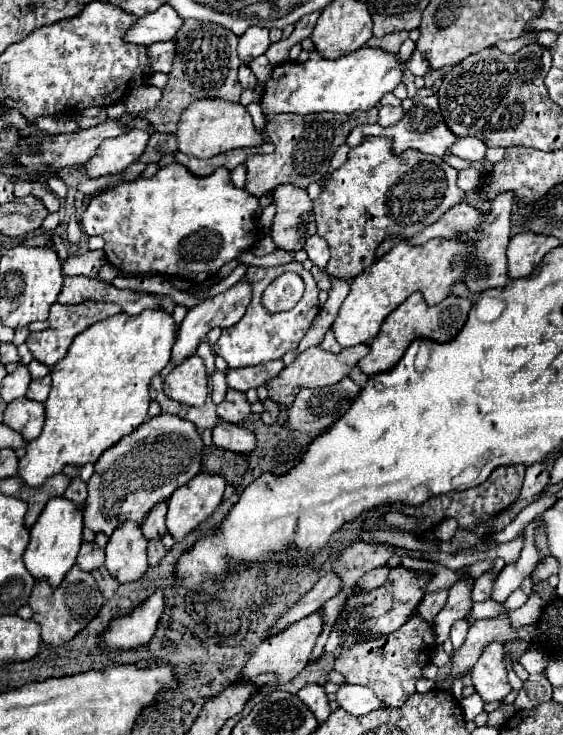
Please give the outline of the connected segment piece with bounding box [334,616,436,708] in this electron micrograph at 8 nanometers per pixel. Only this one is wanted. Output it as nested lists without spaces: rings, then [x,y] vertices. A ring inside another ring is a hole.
[[[410,616],[406,624],[384,638],[370,638],[354,644],[352,648],[340,648],[334,670],[342,672],[348,684],[372,688],[384,700],[386,708],[400,708],[406,698],[416,692],[416,680],[422,678],[420,670],[430,662],[434,646],[436,636],[432,632],[432,624],[420,620],[418,616]]]

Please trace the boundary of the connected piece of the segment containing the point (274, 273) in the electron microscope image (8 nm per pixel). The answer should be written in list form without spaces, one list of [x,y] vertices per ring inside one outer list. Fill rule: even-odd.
[[[290,262],[286,266],[276,266],[276,268],[260,268],[260,266],[250,266],[248,272],[246,272],[246,278],[252,282],[254,286],[254,298],[252,298],[252,304],[248,306],[244,318],[230,326],[230,328],[224,328],[218,342],[214,344],[214,352],[218,356],[222,356],[228,364],[228,368],[242,368],[242,366],[258,366],[258,364],[264,364],[264,362],[270,362],[270,360],[278,360],[282,358],[286,352],[292,352],[298,348],[298,342],[302,340],[304,332],[310,328],[316,312],[320,310],[318,306],[318,288],[316,288],[316,282],[312,280],[312,274],[308,270],[302,268],[302,264],[298,262]],[[282,272],[296,272],[306,288],[304,288],[304,294],[300,298],[300,302],[290,308],[290,310],[282,310],[282,312],[268,312],[264,306],[262,306],[262,294],[266,290],[266,286],[278,278]]]

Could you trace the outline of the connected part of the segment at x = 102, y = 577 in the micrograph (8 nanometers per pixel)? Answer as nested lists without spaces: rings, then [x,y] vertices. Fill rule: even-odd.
[[[102,566],[102,568],[98,568],[96,572],[92,572],[92,576],[96,578],[98,588],[100,588],[100,592],[104,594],[104,598],[106,598],[106,600],[108,600],[108,598],[112,598],[112,596],[114,596],[114,592],[116,592],[116,588],[118,588],[116,578],[112,578],[104,566]]]

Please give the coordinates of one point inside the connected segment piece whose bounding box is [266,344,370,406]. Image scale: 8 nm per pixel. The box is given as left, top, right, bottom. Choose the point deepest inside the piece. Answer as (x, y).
(314, 368)

